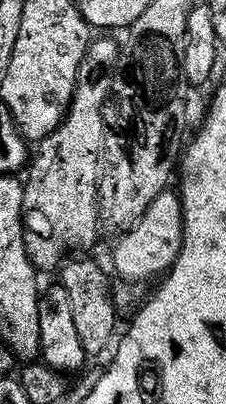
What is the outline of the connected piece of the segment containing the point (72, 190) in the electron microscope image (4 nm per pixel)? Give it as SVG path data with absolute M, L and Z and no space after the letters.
M99 36L92 37L91 43L87 45L87 51L81 60L81 68L79 69L79 75L75 81L75 91L71 97L70 104L67 106L67 115L63 117L63 121L59 123L59 126L52 132L52 134L44 136L44 138L42 138L42 140L40 140L34 147L33 157L30 159L29 165L25 170L27 178L25 177L25 181L23 182L23 239L25 240L25 248L27 249L29 260L34 264L36 271L39 272L51 269L51 271L54 271L56 267L68 257L68 255L75 252L70 252L70 250L75 250L78 246L93 245L95 237L98 236L99 230L101 231L101 219L99 216L99 171L101 169L101 159L103 156L103 139L106 138L109 133L109 127L103 123L103 109L106 108L107 102L109 106L111 81L115 75L115 65L119 63L119 52L121 49L120 43L118 41L115 43L114 40L111 39L111 36L103 37L107 38L99 38Z

